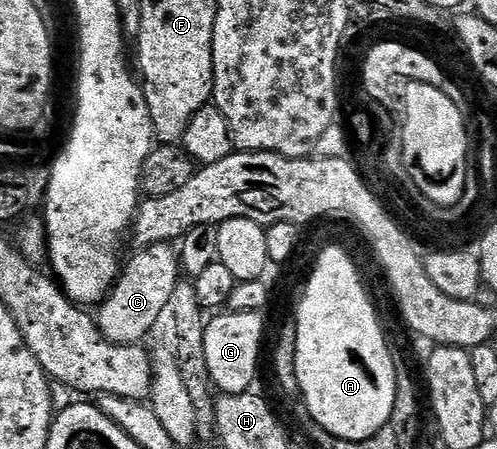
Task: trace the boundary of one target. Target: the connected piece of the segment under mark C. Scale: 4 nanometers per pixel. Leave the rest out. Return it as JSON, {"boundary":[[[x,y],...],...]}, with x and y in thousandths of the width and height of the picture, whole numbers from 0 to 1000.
{"boundary":[[[346,543],[282,552],[262,581],[258,575],[249,584],[233,635],[193,690],[191,713],[203,744],[223,764],[284,768],[292,759],[290,751],[314,728],[316,713],[334,704],[344,657],[366,617],[360,563]]]}

